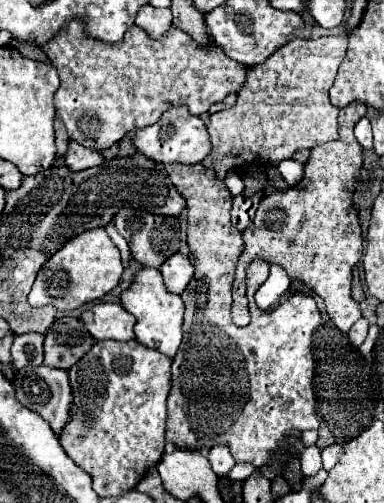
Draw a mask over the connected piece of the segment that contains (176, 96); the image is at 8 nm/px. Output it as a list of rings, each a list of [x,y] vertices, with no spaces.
[[[74,19],[74,23],[68,23],[68,27],[58,31],[56,37],[42,47],[42,51],[56,67],[60,77],[60,87],[54,95],[54,105],[56,113],[62,117],[68,129],[68,137],[94,151],[104,151],[116,145],[124,139],[126,133],[134,129],[158,123],[160,115],[166,111],[168,105],[186,105],[192,115],[202,115],[212,103],[224,101],[226,95],[238,95],[246,81],[246,67],[228,59],[210,35],[208,43],[202,45],[188,37],[186,31],[174,25],[160,39],[152,39],[142,27],[132,25],[122,41],[100,43],[98,39],[88,37],[84,19]]]

